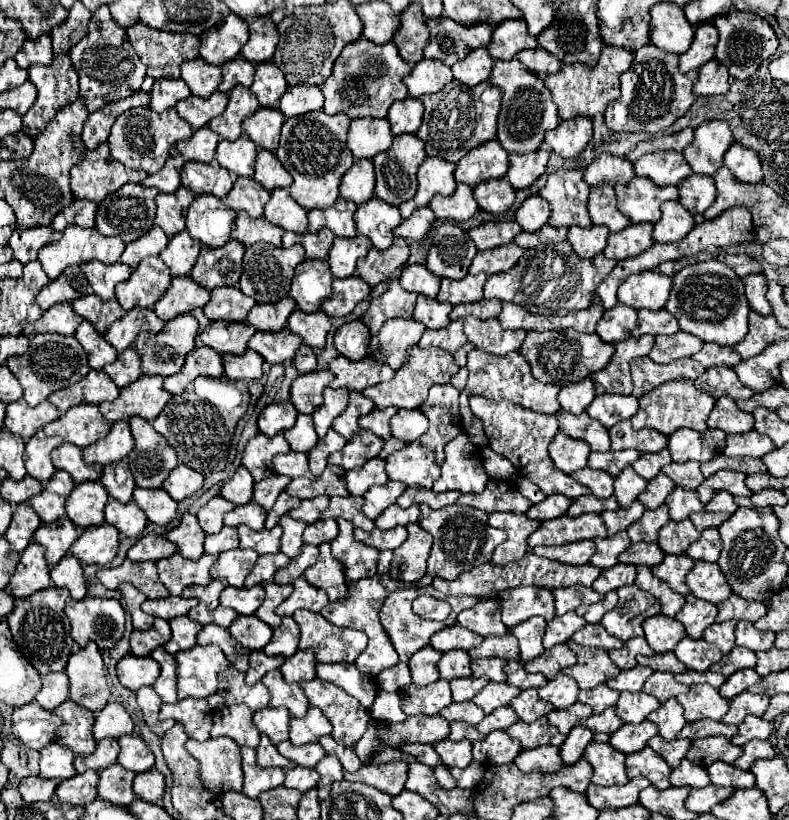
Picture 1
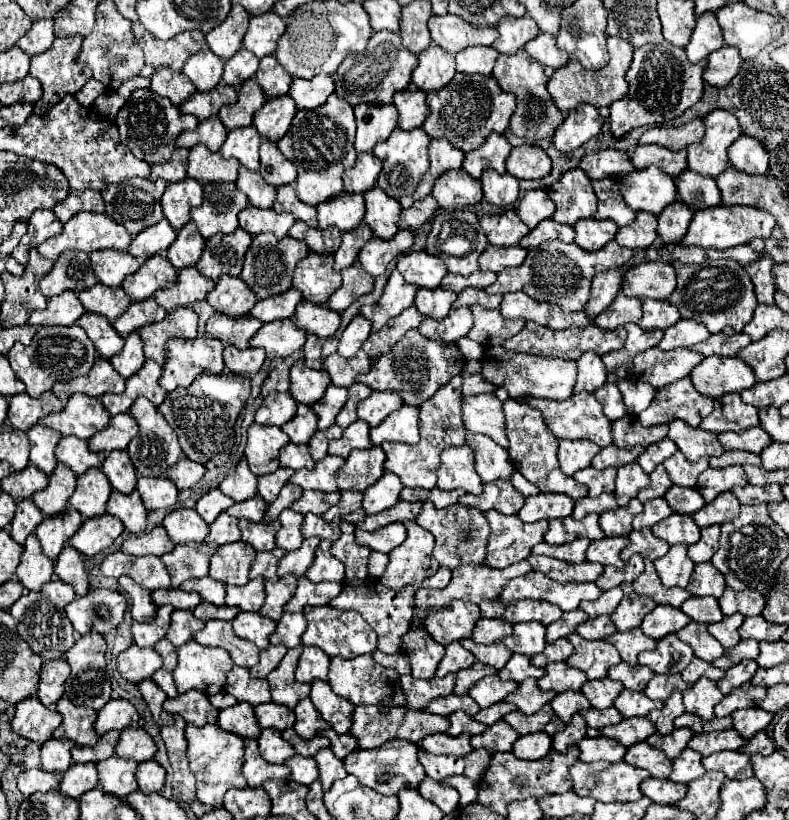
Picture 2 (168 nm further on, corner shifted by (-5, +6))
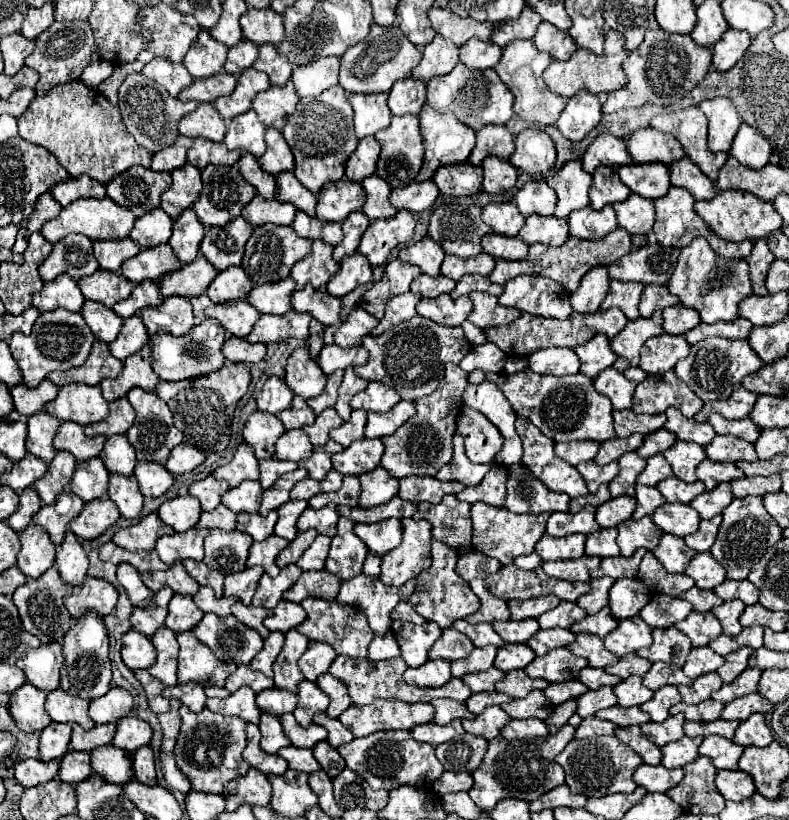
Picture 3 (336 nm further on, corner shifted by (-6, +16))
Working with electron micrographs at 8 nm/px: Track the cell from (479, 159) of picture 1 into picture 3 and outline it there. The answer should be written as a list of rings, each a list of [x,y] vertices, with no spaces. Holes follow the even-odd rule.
[[[487,124],[477,132],[477,146],[471,152],[469,162],[479,166],[489,156],[499,156],[499,158],[509,160],[513,150],[515,150],[515,146],[513,146],[511,132],[505,126]]]

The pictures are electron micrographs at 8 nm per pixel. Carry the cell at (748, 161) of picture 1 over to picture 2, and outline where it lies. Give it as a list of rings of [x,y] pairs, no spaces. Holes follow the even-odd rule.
[[[740,136],[730,146],[730,164],[746,174],[766,174],[768,170],[768,152],[764,146],[750,136]]]

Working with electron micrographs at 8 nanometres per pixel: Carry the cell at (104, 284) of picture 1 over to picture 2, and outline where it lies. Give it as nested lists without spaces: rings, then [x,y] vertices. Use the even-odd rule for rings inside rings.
[[[96,250],[90,254],[90,262],[98,282],[110,288],[120,286],[126,276],[140,268],[140,262],[134,260],[134,256],[118,250]]]

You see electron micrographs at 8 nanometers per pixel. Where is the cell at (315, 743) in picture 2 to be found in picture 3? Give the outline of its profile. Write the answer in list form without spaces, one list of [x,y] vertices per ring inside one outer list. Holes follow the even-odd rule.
[[[283,714],[281,718],[281,724],[283,724],[283,732],[285,736],[291,740],[293,746],[297,748],[313,748],[319,740],[325,740],[327,738],[327,730],[319,724],[311,724],[307,728],[299,726],[293,718],[293,714]]]

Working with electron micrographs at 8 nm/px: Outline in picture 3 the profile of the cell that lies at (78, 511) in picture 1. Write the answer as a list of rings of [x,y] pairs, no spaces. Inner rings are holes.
[[[89,458],[77,462],[75,474],[71,478],[71,492],[75,492],[83,502],[103,498],[107,494],[109,472],[101,458]]]

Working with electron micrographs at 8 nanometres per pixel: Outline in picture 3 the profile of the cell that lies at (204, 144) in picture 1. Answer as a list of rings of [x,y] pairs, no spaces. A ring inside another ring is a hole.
[[[199,104],[191,114],[181,118],[179,132],[189,138],[221,142],[225,138],[225,120],[219,116],[213,104]]]

